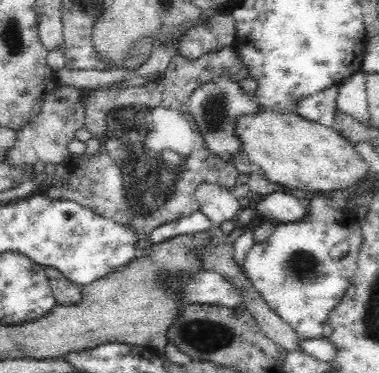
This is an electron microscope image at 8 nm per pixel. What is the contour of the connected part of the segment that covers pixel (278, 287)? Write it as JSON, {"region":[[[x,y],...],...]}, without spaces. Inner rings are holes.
{"region":[[[329,196],[315,197],[309,201],[308,213],[299,221],[277,224],[274,233],[262,245],[254,245],[247,253],[244,271],[255,291],[273,312],[281,316],[295,331],[299,339],[329,337],[332,327],[328,317],[342,300],[357,269],[357,251],[362,245],[360,222],[341,213],[341,205]]]}

